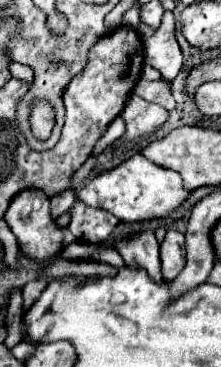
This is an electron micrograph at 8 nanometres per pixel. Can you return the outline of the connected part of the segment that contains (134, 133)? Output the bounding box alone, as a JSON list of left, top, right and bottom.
[112,92,168,148]

